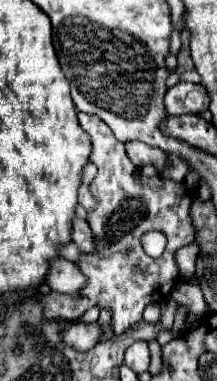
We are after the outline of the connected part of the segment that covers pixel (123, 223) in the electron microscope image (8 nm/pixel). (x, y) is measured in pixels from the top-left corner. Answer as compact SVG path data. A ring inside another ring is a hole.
M78 113L78 123L80 127L88 133L90 143L92 143L92 155L90 155L90 163L94 163L98 167L98 175L96 179L90 183L90 193L96 197L98 205L94 211L88 211L88 225L92 229L94 235L94 257L86 257L86 253L80 253L78 259L78 269L86 275L86 285L70 295L62 295L62 293L40 293L40 305L42 305L42 317L44 321L52 321L56 315L58 317L66 317L68 321L76 321L84 311L88 311L90 307L100 307L100 309L108 309L112 313L112 331L114 335L122 335L128 327L132 327L134 323L138 323L142 319L142 311L148 303L160 303L162 299L166 299L174 285L176 285L176 277L178 277L178 267L174 261L174 253L184 247L190 245L194 241L194 227L190 221L190 195L184 191L184 187L180 187L180 183L176 181L166 181L156 177L146 177L142 173L140 167L136 167L124 149L124 143L116 141L116 137L112 135L112 131L108 131L106 123L96 119L94 115L88 113ZM146 231L162 231L168 239L166 243L166 251L162 253L162 257L152 259L144 253L142 245L140 245L140 237Z

